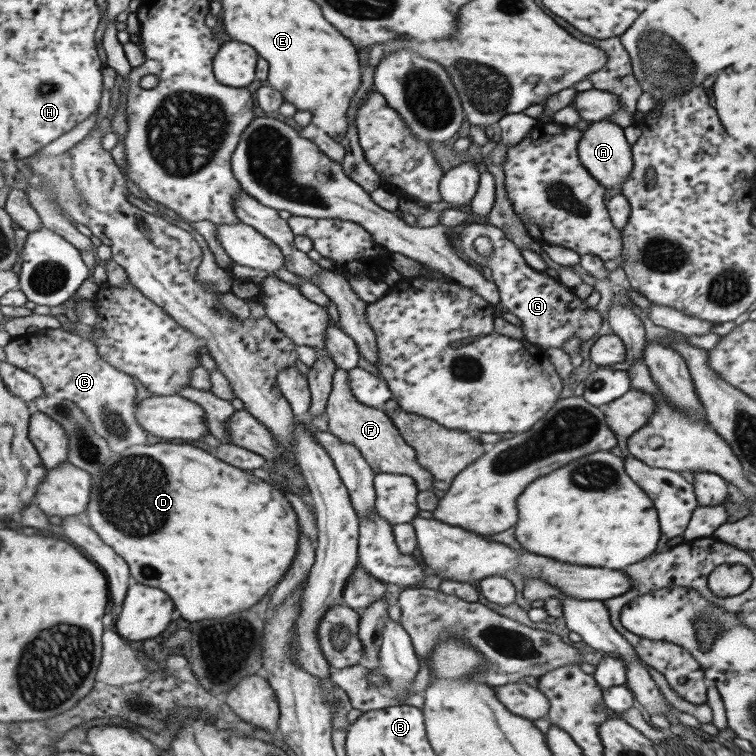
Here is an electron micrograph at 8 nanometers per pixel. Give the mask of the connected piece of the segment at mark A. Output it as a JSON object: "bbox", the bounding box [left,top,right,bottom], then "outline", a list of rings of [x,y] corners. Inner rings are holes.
{"bbox":[577,118,633,191],"outline":[[[609,118],[590,121],[587,128],[581,131],[581,137],[577,141],[577,156],[581,165],[587,169],[591,177],[595,177],[598,184],[613,191],[619,191],[622,181],[633,167],[630,144],[626,141],[623,130],[624,128],[617,123],[609,121]]]}

